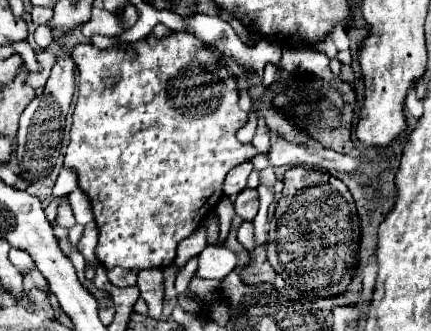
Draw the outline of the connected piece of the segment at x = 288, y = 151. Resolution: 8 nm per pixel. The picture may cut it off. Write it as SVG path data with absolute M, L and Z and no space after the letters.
M272 137L270 149L268 149L268 159L272 167L282 167L282 165L304 165L304 167L314 167L322 171L346 171L352 173L358 165L358 157L342 155L332 149L326 149L318 143L306 141L306 143L292 143L282 137Z

